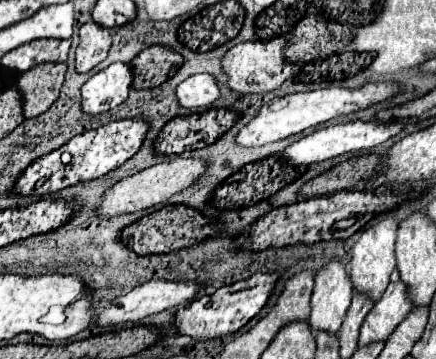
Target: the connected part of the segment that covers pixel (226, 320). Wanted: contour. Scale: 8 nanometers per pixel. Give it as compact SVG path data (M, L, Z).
M264 272L264 274L252 274L246 280L240 280L230 286L222 286L214 294L204 294L202 298L194 300L188 308L180 308L176 314L176 328L182 336L192 338L220 338L224 334L236 332L242 326L246 326L254 316L260 314L260 310L266 306L274 284L278 280L276 272Z

